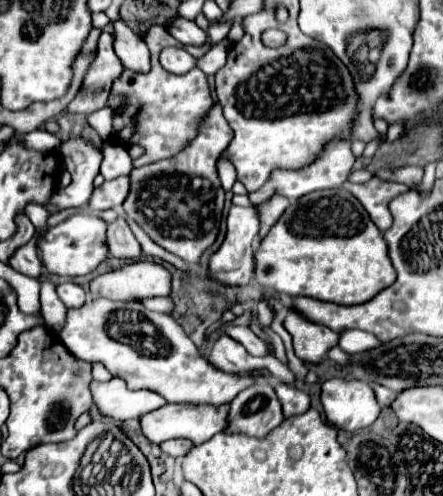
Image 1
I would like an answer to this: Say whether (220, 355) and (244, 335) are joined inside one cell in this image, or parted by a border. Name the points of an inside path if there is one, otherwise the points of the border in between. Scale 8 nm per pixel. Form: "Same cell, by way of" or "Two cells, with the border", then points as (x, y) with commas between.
Two cells, with the border (222, 331), (229, 335), (231, 339), (241, 343), (251, 355), (265, 356), (270, 354)

